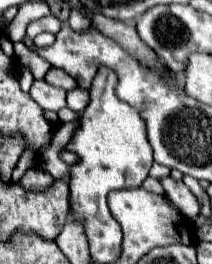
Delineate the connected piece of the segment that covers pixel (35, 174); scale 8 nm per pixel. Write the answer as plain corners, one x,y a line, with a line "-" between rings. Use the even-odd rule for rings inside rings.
32,167
24,173
24,177
20,179
20,183
26,187
26,189
46,189
50,183
52,183
52,177
50,173
46,173
44,169
40,167

